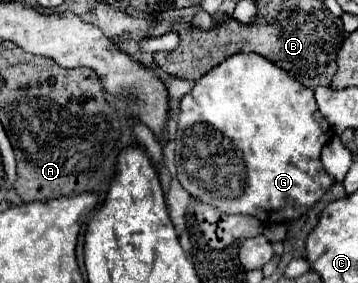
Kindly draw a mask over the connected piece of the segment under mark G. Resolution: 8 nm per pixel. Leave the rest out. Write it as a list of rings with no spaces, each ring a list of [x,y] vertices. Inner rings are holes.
[[[237,53],[203,75],[181,99],[175,137],[177,179],[189,195],[221,209],[225,215],[253,215],[263,223],[293,221],[305,215],[335,183],[321,163],[321,149],[331,137],[333,129],[319,113],[309,87],[265,57]]]

